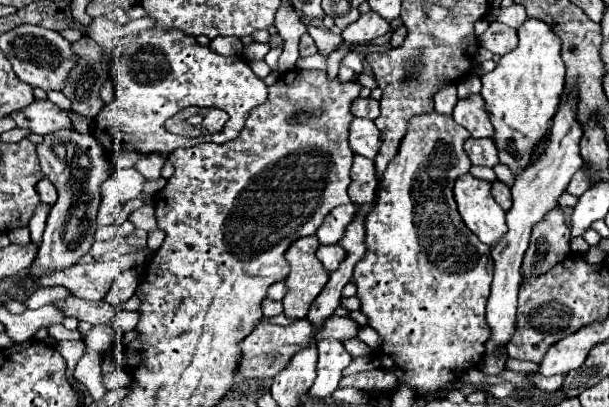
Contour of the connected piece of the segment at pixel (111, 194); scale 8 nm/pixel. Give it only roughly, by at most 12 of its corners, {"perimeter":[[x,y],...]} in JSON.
{"perimeter":[[122,169],[102,183],[98,225],[144,195],[144,175]]}

